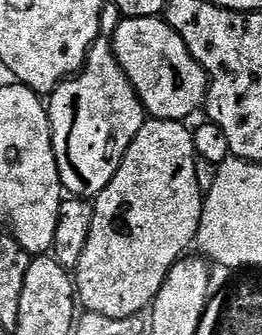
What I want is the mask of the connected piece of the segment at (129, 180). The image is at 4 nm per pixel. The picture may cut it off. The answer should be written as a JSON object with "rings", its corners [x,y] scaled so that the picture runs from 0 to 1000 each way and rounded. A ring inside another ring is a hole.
{"rings":[[[573,352],[519,394],[519,418],[473,454],[443,525],[355,594],[351,693],[336,693],[336,728],[321,728],[305,788],[275,818],[290,890],[317,928],[412,949],[481,949],[538,940],[584,904],[649,803],[756,707],[779,600],[779,555],[756,546],[756,496],[740,406],[710,364]]]}

